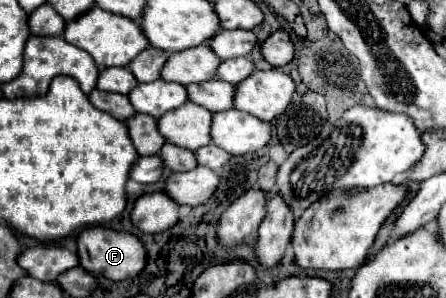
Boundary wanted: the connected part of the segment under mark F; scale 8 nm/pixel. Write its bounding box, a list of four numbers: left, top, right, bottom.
[78,226,146,280]

